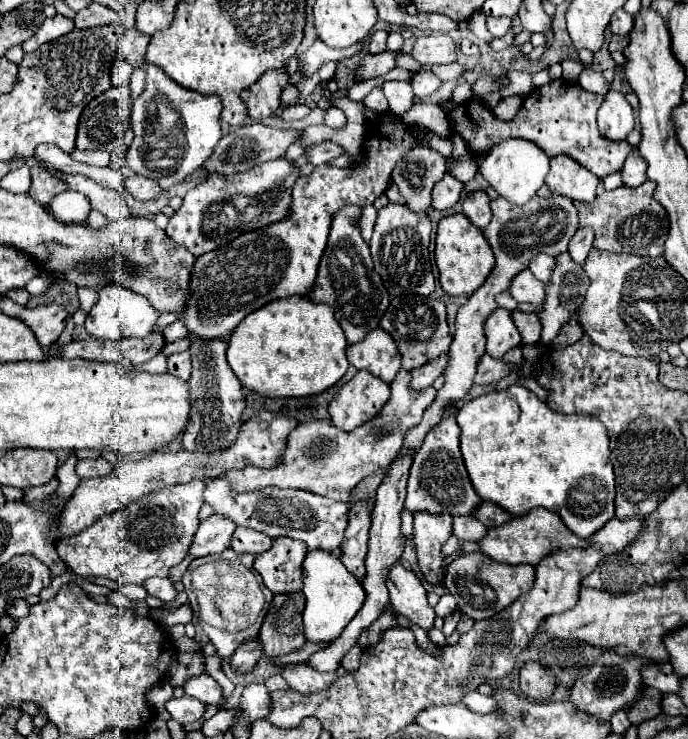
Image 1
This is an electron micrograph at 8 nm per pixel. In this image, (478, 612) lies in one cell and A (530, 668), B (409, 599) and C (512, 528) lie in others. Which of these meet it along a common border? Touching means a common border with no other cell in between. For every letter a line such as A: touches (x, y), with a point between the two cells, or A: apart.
A: apart
B: apart
C: touches (505, 562)

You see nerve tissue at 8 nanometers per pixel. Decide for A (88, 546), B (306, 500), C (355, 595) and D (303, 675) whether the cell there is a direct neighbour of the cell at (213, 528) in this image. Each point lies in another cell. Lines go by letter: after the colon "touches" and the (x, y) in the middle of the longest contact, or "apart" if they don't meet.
A: touches (193, 537)
B: touches (226, 517)
C: apart
D: apart

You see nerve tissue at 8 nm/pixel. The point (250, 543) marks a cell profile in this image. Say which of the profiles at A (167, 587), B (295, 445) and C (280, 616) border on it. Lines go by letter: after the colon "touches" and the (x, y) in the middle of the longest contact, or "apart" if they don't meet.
A: apart
B: apart
C: apart

